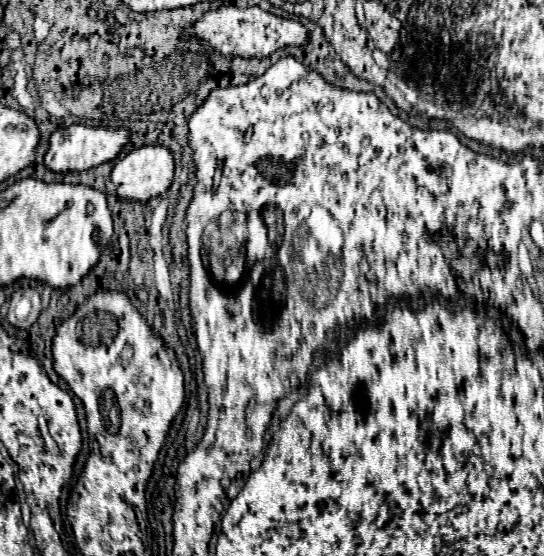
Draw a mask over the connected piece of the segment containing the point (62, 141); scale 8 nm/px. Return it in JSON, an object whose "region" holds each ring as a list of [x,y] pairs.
{"region":[[[72,124],[70,128],[60,128],[50,136],[50,146],[44,154],[44,166],[52,172],[84,172],[114,160],[120,154],[120,150],[128,144],[128,140],[130,132],[122,128],[88,128]]]}

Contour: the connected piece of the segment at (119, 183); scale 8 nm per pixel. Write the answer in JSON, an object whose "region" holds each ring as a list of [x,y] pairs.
{"region":[[[142,146],[142,148],[134,148],[132,152],[128,152],[122,160],[118,160],[114,164],[112,174],[110,174],[110,182],[116,186],[116,196],[120,200],[146,202],[146,200],[166,192],[172,182],[172,176],[174,176],[172,152],[162,146]]]}

